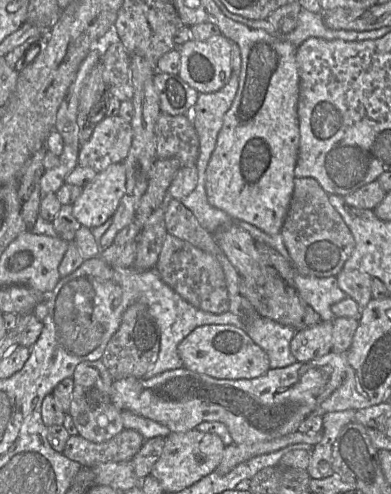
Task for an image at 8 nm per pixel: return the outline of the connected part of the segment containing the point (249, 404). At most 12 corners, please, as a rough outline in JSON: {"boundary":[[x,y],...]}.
{"boundary":[[347,352],[217,379],[182,367],[115,380],[128,410],[233,443],[297,431],[341,385]]}

